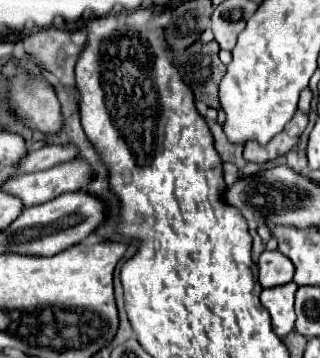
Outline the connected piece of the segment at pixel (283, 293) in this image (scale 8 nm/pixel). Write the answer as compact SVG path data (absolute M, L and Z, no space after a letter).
M295 282L267 288L261 292L261 302L269 310L273 320L273 332L279 338L285 338L295 330L295 308L293 308L295 292L297 292Z

